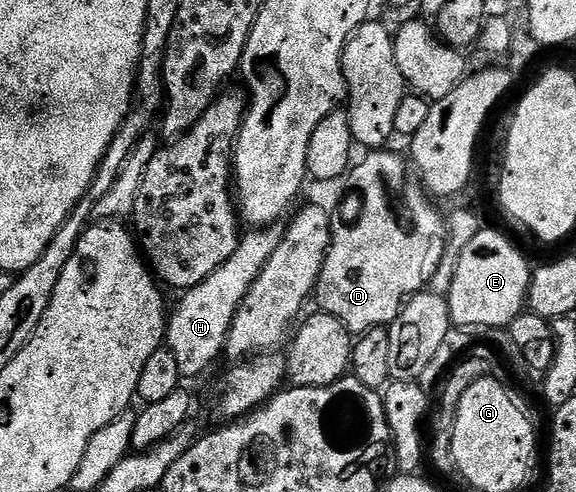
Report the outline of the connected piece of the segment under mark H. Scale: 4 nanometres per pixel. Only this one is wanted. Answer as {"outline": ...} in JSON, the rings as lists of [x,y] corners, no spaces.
{"outline":[[[279,225],[248,232],[242,236],[235,253],[215,273],[182,294],[184,296],[168,318],[165,343],[169,351],[175,354],[179,373],[184,380],[189,381],[205,372],[217,355],[219,357],[224,352],[225,339],[243,297],[279,247],[283,235],[284,228]]]}

